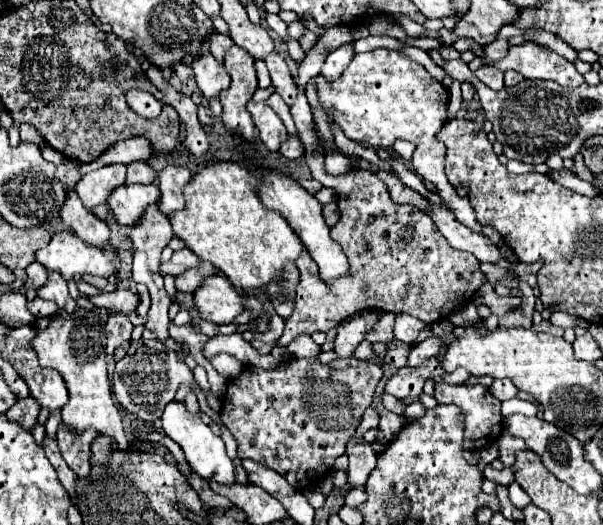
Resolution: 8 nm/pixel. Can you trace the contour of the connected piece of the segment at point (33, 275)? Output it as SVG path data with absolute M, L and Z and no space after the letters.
M32 262L32 264L28 264L28 268L26 268L26 274L28 274L28 280L26 280L26 286L24 288L20 288L20 290L16 290L16 292L20 292L20 294L24 294L28 288L34 288L34 290L38 290L40 286L44 286L44 282L46 282L46 268L42 266L42 264L38 264L38 262Z

